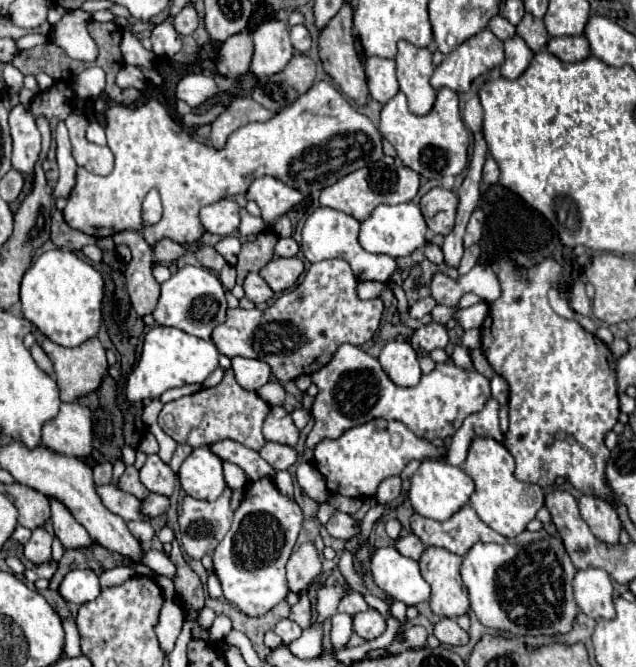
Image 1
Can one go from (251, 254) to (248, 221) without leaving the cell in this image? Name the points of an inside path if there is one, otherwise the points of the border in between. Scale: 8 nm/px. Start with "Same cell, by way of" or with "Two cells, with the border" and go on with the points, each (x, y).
Two cells, with the border (242, 239), (249, 239), (250, 237), (256, 236), (258, 233), (262, 233), (262, 231), (265, 231), (269, 228)

